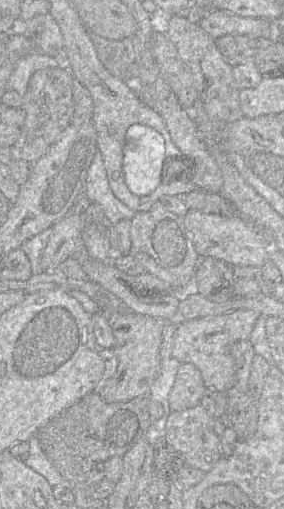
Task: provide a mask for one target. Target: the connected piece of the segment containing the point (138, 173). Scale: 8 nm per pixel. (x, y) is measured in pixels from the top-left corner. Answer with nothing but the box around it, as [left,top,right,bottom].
[123,124,168,196]

